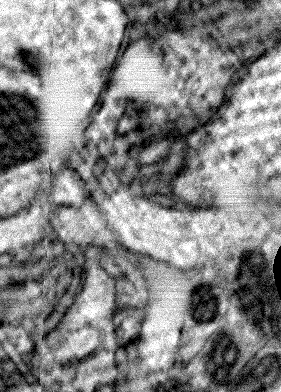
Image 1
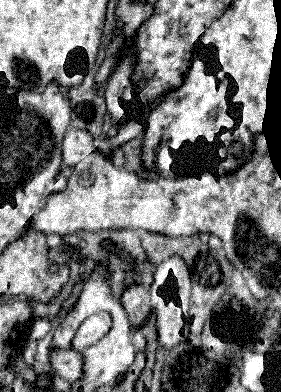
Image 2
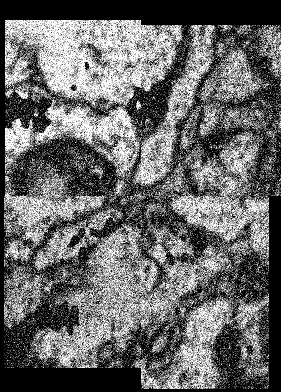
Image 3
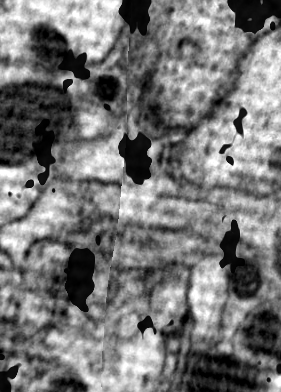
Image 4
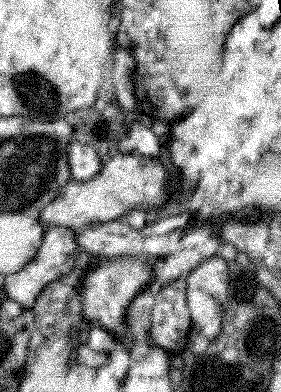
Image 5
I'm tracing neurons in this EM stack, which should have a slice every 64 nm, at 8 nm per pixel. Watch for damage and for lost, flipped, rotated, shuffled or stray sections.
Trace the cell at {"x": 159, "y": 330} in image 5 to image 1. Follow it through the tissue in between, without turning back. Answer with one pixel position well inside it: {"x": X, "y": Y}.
{"x": 128, "y": 329}

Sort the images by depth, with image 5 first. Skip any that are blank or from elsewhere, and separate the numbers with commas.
5, 4, 2, 1, 3

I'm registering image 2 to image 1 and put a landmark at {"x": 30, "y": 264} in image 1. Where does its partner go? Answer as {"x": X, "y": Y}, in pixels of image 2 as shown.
{"x": 35, "y": 301}

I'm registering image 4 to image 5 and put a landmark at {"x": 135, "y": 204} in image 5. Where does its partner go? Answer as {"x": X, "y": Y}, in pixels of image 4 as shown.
{"x": 130, "y": 215}

